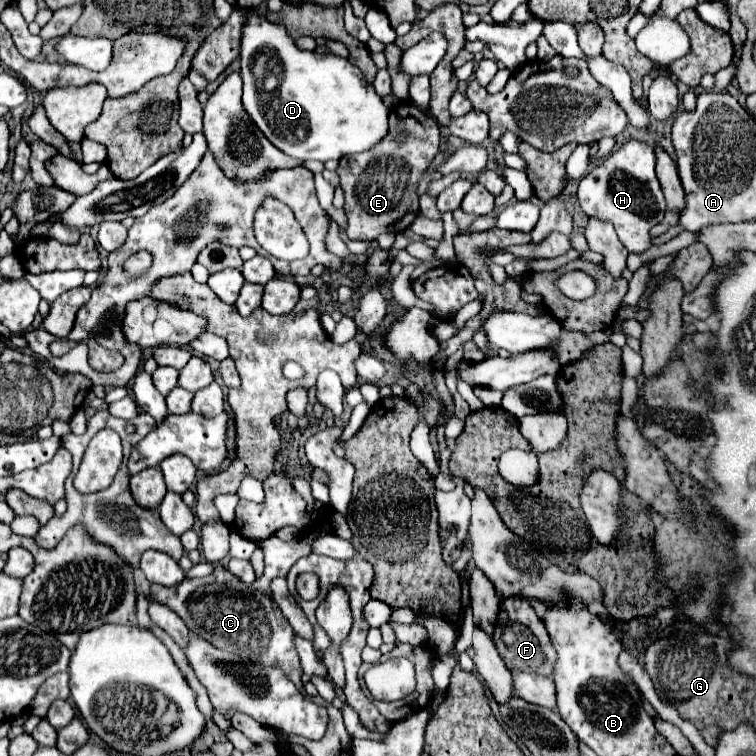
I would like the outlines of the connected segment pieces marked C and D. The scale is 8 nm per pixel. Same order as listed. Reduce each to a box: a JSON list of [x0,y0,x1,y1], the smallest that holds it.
[[152,536,312,690],[240,14,390,160]]

